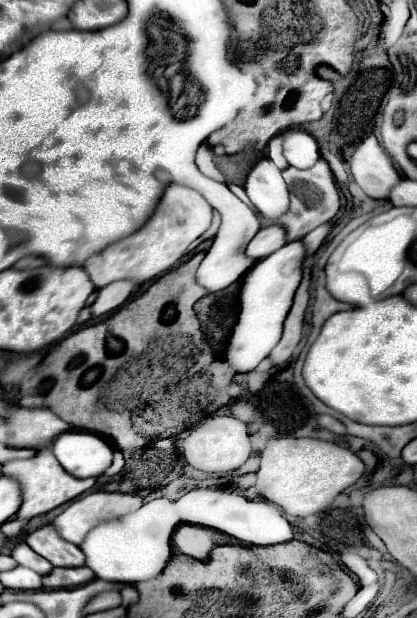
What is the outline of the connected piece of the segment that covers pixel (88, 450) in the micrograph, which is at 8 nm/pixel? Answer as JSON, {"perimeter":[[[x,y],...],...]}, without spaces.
{"perimeter":[[[68,431],[54,439],[52,447],[60,465],[74,477],[98,477],[112,463],[112,447],[94,433]]]}

